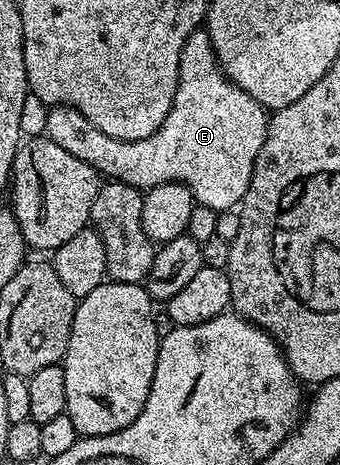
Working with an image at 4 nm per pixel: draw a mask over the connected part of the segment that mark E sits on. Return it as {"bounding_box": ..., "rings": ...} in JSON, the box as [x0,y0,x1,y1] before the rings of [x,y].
{"bounding_box":[43,28,269,211],"rings":[[[198,28],[186,36],[186,44],[182,44],[182,56],[178,60],[178,84],[174,92],[174,104],[170,112],[166,112],[166,120],[150,136],[142,140],[118,140],[114,136],[106,136],[82,112],[73,106],[54,106],[47,111],[48,119],[44,122],[43,133],[58,148],[66,148],[70,156],[78,156],[78,160],[86,160],[96,173],[108,180],[125,182],[131,186],[151,188],[167,182],[180,182],[190,188],[195,205],[214,208],[216,211],[230,210],[239,207],[246,196],[246,188],[250,188],[250,176],[254,172],[254,164],[258,160],[258,152],[262,152],[262,144],[268,135],[269,111],[264,109],[258,100],[254,100],[242,88],[238,88],[224,75],[224,71],[216,64],[216,53],[210,44],[207,29]]]}

